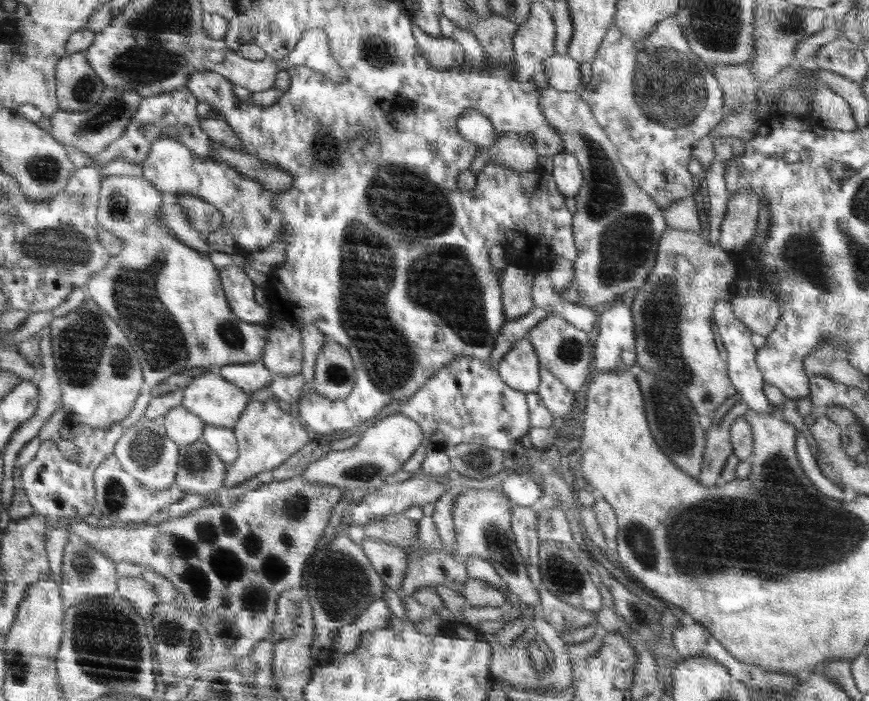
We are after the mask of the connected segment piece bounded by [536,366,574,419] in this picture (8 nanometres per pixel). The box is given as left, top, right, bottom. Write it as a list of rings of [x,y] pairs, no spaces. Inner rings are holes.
[[[540,366],[537,393],[553,419],[568,417],[574,402],[574,392],[568,390],[547,368]]]

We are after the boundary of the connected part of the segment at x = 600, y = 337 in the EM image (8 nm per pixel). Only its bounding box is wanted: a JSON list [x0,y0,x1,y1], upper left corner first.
[594,302,637,372]

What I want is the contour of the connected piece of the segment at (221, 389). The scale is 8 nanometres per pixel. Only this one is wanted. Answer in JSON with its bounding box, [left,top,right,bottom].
[181,370,250,428]

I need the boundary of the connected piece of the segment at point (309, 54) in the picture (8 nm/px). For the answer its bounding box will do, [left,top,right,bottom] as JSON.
[277,28,347,84]

